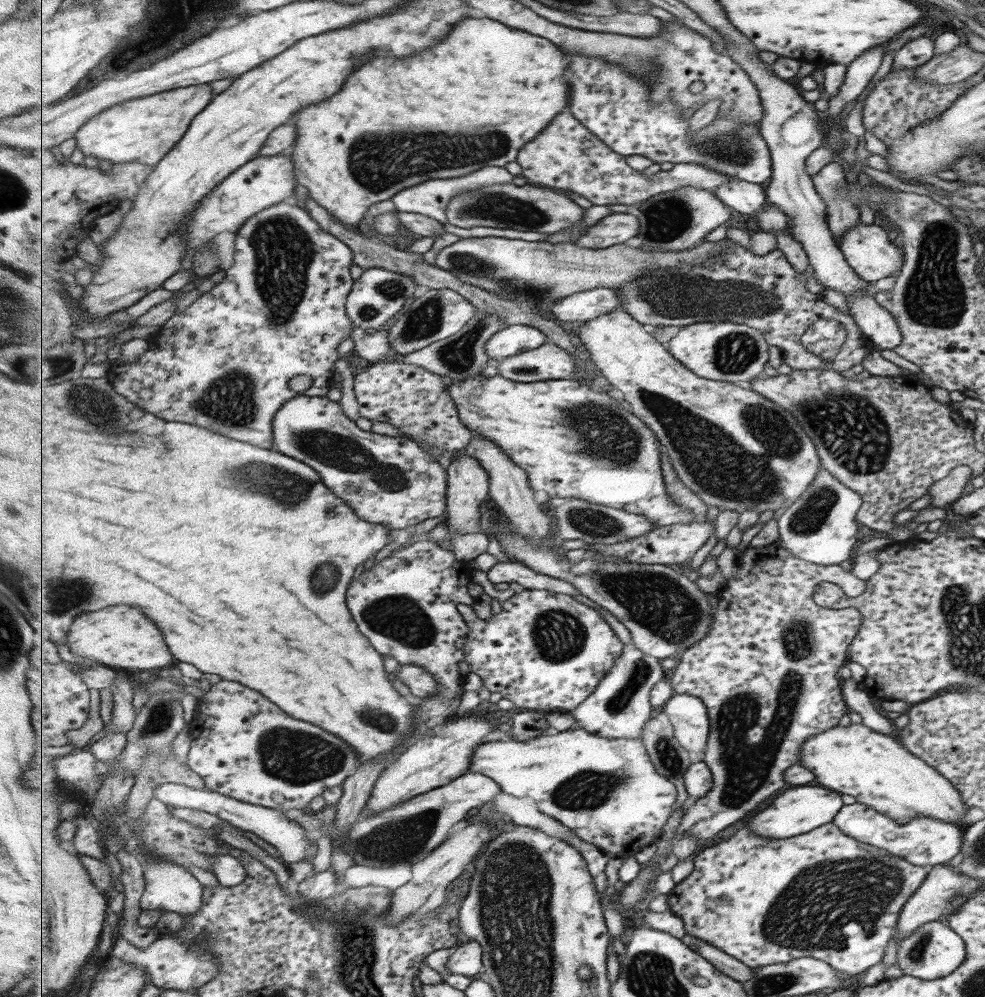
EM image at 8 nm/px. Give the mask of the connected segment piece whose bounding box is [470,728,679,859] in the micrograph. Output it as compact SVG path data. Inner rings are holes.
M571 728L555 736L547 735L534 738L530 741L518 741L512 738L507 741L488 741L480 744L472 756L470 772L481 773L489 778L494 778L495 782L498 782L502 788L503 793L512 794L517 798L525 798L526 796L532 798L537 806L539 806L541 812L545 812L545 814L561 820L563 825L577 832L577 835L583 841L597 846L607 857L611 856L611 859L619 856L633 857L633 854L635 856L639 850L643 850L659 842L663 828L667 828L667 820L671 820L671 816L675 816L675 806L679 804L679 788L675 786L673 780L669 780L666 776L663 776L663 773L658 771L654 760L650 759L650 752L648 752L645 746L646 744L642 738L607 738L597 734L589 734L583 728L575 730Z

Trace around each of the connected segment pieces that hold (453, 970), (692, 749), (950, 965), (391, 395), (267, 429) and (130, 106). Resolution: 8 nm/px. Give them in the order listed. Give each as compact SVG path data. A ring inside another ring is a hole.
M469 941L462 945L460 944L450 956L445 967L449 970L449 974L461 974L469 977L481 977L484 975L483 963L484 951L476 941Z
M676 694L664 705L663 711L670 716L671 724L675 731L675 738L679 741L679 744L685 750L688 750L692 757L702 757L706 752L707 743L709 742L712 731L710 713L703 700L698 696L691 696L690 694Z
M941 921L922 924L909 936L902 938L897 948L896 965L902 970L902 974L921 980L935 980L951 974L965 957L961 937Z
M383 361L358 374L353 386L360 416L394 424L413 440L445 448L448 453L462 453L474 438L474 432L460 419L446 380L439 374L411 364Z
M279 203L266 208L267 212L259 212L255 220L249 220L242 226L243 232L238 232L235 239L234 263L225 273L223 280L210 291L201 295L185 310L175 313L168 320L157 337L150 339L149 351L137 363L123 365L120 370L111 370L112 384L118 393L127 396L130 402L137 402L137 406L155 412L157 416L163 416L165 420L175 422L187 422L187 424L199 424L203 428L209 428L213 432L223 432L223 436L231 436L235 440L251 442L261 448L273 448L274 446L274 416L291 399L297 396L321 396L327 397L331 390L333 375L335 374L335 362L344 359L339 357L339 346L346 338L351 338L354 330L354 321L347 312L347 301L354 288L355 280L351 278L351 266L354 264L354 252L352 248L339 237L333 236L329 231L321 230L321 226L311 218L311 214L297 205ZM305 375L311 377L312 385L303 394L293 392L289 388L289 382L295 376Z
M207 83L129 100L108 108L84 124L70 147L79 147L86 155L110 160L113 164L143 163L150 166L151 172L182 140L201 110L213 102L213 96L213 90Z

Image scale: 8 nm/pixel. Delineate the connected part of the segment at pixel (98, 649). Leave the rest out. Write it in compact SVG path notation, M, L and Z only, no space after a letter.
M131 606L105 608L103 612L89 612L75 620L70 628L66 653L80 656L89 662L126 670L132 674L153 668L165 668L175 658L165 644L161 630L139 610Z

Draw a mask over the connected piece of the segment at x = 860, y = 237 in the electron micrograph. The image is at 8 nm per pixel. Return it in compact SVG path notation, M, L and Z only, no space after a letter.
M857 220L840 236L838 247L842 258L855 271L855 274L869 284L880 278L891 276L893 272L899 270L902 263L901 248L897 248L893 242L888 241L887 233L874 223L864 224Z

